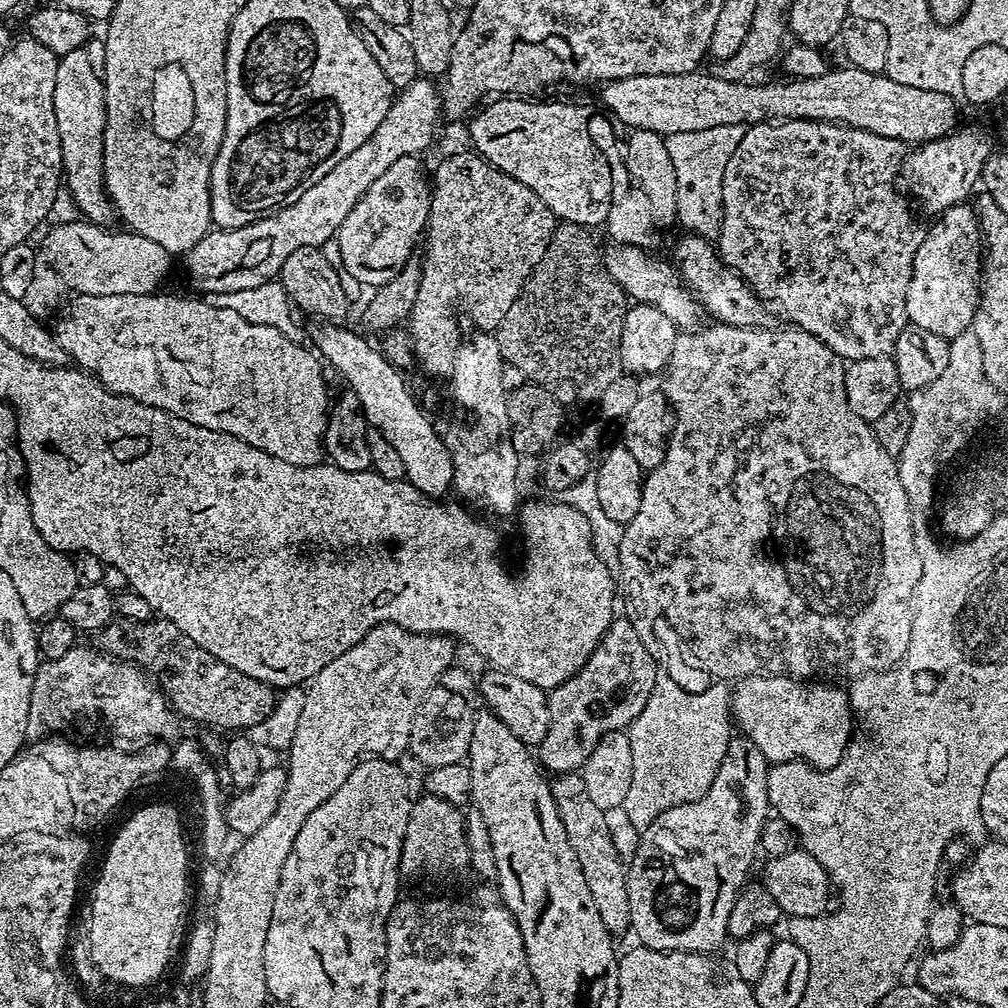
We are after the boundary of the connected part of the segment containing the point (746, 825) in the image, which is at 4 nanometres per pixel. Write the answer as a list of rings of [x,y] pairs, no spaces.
[[[743,734],[727,741],[724,757],[716,771],[714,782],[702,798],[682,806],[670,806],[650,826],[639,833],[640,845],[626,868],[629,890],[631,931],[641,945],[659,952],[717,951],[723,940],[729,939],[727,922],[734,908],[740,888],[749,879],[752,859],[758,855],[760,835],[765,820],[770,816],[768,802],[768,770],[770,761]]]

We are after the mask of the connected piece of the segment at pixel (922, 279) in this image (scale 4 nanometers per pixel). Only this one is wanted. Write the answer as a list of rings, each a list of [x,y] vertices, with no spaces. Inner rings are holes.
[[[971,203],[955,204],[935,217],[936,225],[929,227],[924,234],[918,254],[914,254],[914,266],[910,278],[910,290],[906,292],[906,310],[909,321],[930,334],[938,334],[947,341],[963,332],[969,331],[976,318],[976,306],[980,302],[980,285],[982,283],[982,241],[980,223],[976,209]]]

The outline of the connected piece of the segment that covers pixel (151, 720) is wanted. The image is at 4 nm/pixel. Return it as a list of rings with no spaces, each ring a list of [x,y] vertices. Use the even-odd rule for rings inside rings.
[[[83,646],[71,648],[66,654],[62,654],[62,658],[44,660],[43,663],[37,667],[36,677],[32,683],[32,689],[30,690],[30,714],[26,714],[26,730],[24,731],[25,737],[27,737],[29,741],[35,742],[45,739],[53,734],[63,733],[62,730],[67,726],[67,724],[74,723],[79,716],[85,716],[85,718],[88,720],[100,719],[101,722],[104,723],[114,735],[121,736],[121,738],[124,740],[140,740],[136,742],[175,741],[177,737],[181,735],[181,733],[179,733],[181,721],[178,719],[177,713],[173,712],[172,706],[168,702],[168,697],[160,691],[156,681],[153,680],[143,668],[137,668],[135,663],[129,662],[128,660],[118,660],[115,656],[110,656],[103,650],[97,650],[95,647],[93,648],[94,649],[83,648]]]

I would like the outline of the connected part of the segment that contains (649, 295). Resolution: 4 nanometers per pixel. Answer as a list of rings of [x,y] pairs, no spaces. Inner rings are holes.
[[[615,242],[609,243],[609,245],[609,248],[605,247],[602,252],[604,265],[610,278],[614,278],[614,282],[618,282],[618,286],[622,286],[624,295],[628,297],[629,301],[657,307],[680,330],[695,330],[701,327],[700,303],[692,295],[673,263],[667,259],[666,261],[659,260],[658,257],[651,256],[651,251],[634,245]]]

